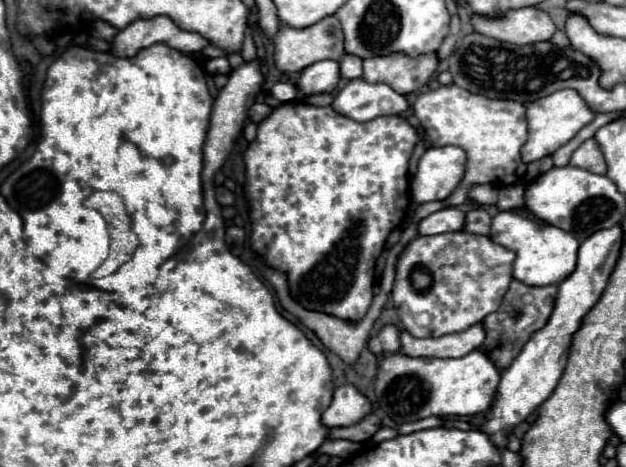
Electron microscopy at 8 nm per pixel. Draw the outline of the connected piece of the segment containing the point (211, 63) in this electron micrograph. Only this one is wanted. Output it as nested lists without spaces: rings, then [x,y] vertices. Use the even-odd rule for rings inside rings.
[[[219,57],[219,59],[209,59],[209,61],[205,61],[205,71],[211,73],[211,75],[217,75],[217,73],[227,75],[227,73],[231,71],[231,67],[229,67],[227,57]]]

